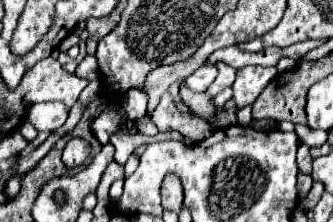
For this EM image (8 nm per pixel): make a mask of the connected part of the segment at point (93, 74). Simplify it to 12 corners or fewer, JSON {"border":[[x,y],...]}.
{"border":[[87,55],[75,69],[77,77],[97,81],[99,65]]}

